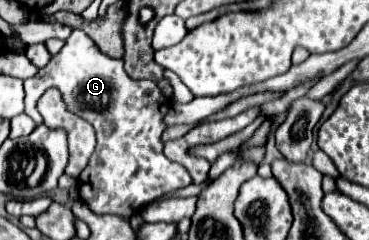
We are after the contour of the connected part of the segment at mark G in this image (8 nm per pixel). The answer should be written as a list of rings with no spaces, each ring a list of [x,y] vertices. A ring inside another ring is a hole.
[[[80,29],[72,31],[72,35],[70,35],[70,39],[66,39],[66,45],[62,47],[62,51],[53,55],[44,69],[40,69],[32,79],[24,81],[26,113],[34,119],[34,123],[42,123],[42,115],[36,109],[36,101],[48,87],[58,87],[58,85],[60,85],[60,91],[62,91],[70,111],[82,115],[96,129],[96,149],[88,161],[88,167],[82,171],[82,175],[78,179],[82,201],[88,203],[88,207],[94,213],[114,213],[114,215],[130,217],[138,209],[148,205],[150,201],[158,199],[160,195],[192,183],[188,171],[182,165],[166,159],[162,153],[160,135],[166,129],[166,127],[162,127],[162,117],[170,109],[170,99],[158,91],[154,81],[148,81],[148,79],[136,81],[136,79],[128,77],[128,73],[124,71],[124,61],[104,55],[96,47],[96,43],[90,37],[86,37],[86,33]]]

